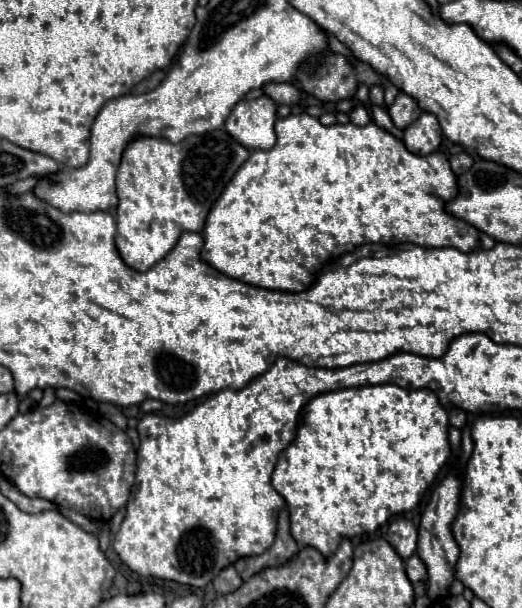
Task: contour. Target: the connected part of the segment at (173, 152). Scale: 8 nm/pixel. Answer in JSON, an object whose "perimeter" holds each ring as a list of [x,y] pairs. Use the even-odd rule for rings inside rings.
{"perimeter":[[[225,128],[189,136],[179,144],[163,138],[135,138],[123,152],[117,170],[117,236],[115,244],[123,262],[145,272],[157,264],[183,232],[201,232],[211,204],[235,176],[251,152],[229,136]]]}

